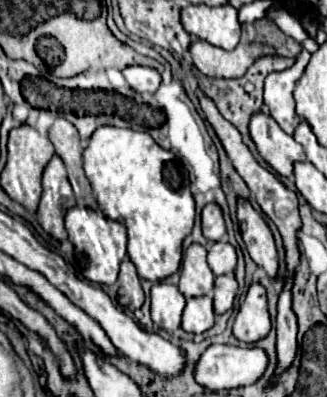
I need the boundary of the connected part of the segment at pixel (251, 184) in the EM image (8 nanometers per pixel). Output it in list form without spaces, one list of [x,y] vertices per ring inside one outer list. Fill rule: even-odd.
[[[202,98],[200,100],[200,106],[208,118],[208,122],[212,124],[212,128],[216,130],[218,138],[222,140],[222,146],[226,148],[226,154],[228,158],[232,160],[236,172],[242,176],[242,180],[246,182],[246,186],[250,188],[250,192],[254,194],[256,202],[260,204],[260,208],[264,210],[264,214],[278,226],[282,238],[284,238],[284,244],[286,244],[286,266],[288,266],[288,272],[290,272],[290,278],[298,266],[298,248],[296,248],[296,230],[300,228],[300,216],[298,216],[298,198],[292,190],[288,190],[270,170],[262,168],[258,164],[258,160],[252,156],[252,152],[248,150],[248,146],[242,142],[242,136],[240,132],[236,130],[236,126],[232,126],[214,106],[214,102],[210,98]]]

